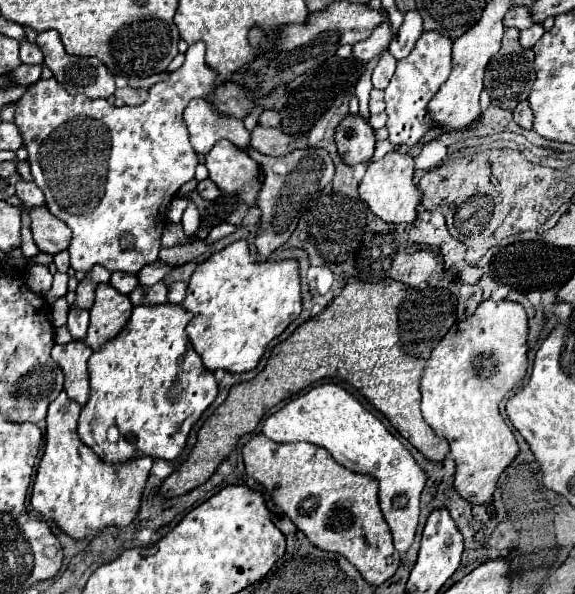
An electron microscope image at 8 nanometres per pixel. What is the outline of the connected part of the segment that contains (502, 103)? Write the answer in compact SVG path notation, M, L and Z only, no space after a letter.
M505 29L501 51L491 59L491 63L489 63L487 71L485 71L485 89L491 95L491 103L495 107L511 109L511 111L515 107L515 111L513 111L515 123L519 123L525 129L533 129L533 111L531 111L529 103L525 101L529 97L529 91L533 87L533 79L535 79L535 63L533 63L533 59L535 59L535 53L531 49L521 47L519 31L517 29Z

